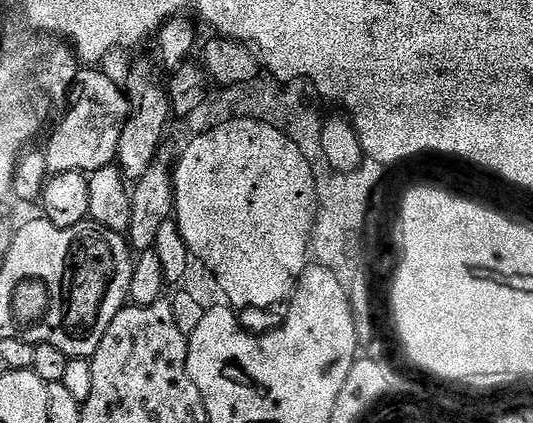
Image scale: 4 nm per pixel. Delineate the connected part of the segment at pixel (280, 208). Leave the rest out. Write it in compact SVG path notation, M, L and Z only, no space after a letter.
M250 118L225 120L223 124L214 126L209 132L202 132L193 135L191 138L193 140L185 146L184 153L181 154L176 168L174 164L174 171L172 172L172 185L176 199L174 219L182 238L186 242L189 253L208 270L218 286L225 291L227 303L233 309L272 308L275 304L280 303L283 305L295 292L296 283L300 281L310 263L312 228L316 225L318 219L318 203L316 204L318 189L310 162L306 162L306 158L302 158L302 150L298 150L298 146L294 146L294 142L290 142L290 138L286 138L286 134L282 134L282 130L274 130L274 126Z

